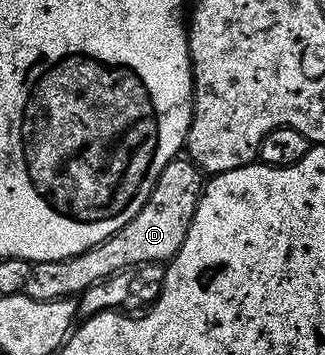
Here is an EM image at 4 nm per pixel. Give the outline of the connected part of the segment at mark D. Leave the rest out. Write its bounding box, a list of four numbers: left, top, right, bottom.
[25,159,206,301]

